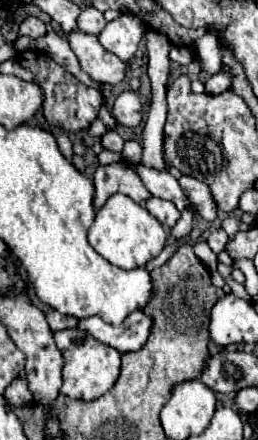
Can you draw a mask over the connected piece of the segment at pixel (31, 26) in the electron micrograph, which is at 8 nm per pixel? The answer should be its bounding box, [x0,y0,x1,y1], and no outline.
[20,16,46,38]

